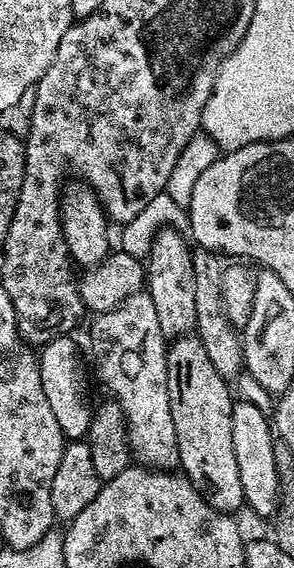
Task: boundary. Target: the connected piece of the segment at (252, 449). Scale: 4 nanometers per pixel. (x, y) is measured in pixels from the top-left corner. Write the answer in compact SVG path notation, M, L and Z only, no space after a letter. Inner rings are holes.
M239 399L232 410L232 447L236 450L236 467L240 470L242 498L247 509L250 507L256 515L266 518L273 517L278 503L275 443L271 417L250 402Z

